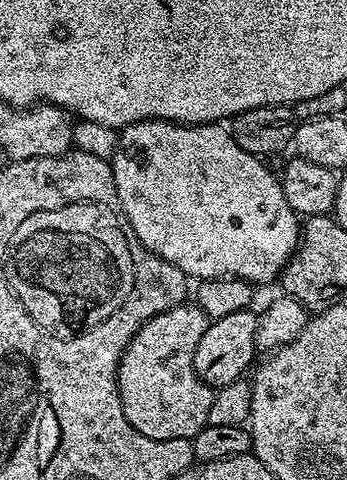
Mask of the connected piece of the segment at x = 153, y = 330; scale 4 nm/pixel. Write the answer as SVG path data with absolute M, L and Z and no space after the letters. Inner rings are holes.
M184 304L153 316L136 332L119 358L119 395L125 420L149 436L149 440L195 438L207 425L212 387L206 386L193 368L193 352L205 336L208 316L201 307Z

